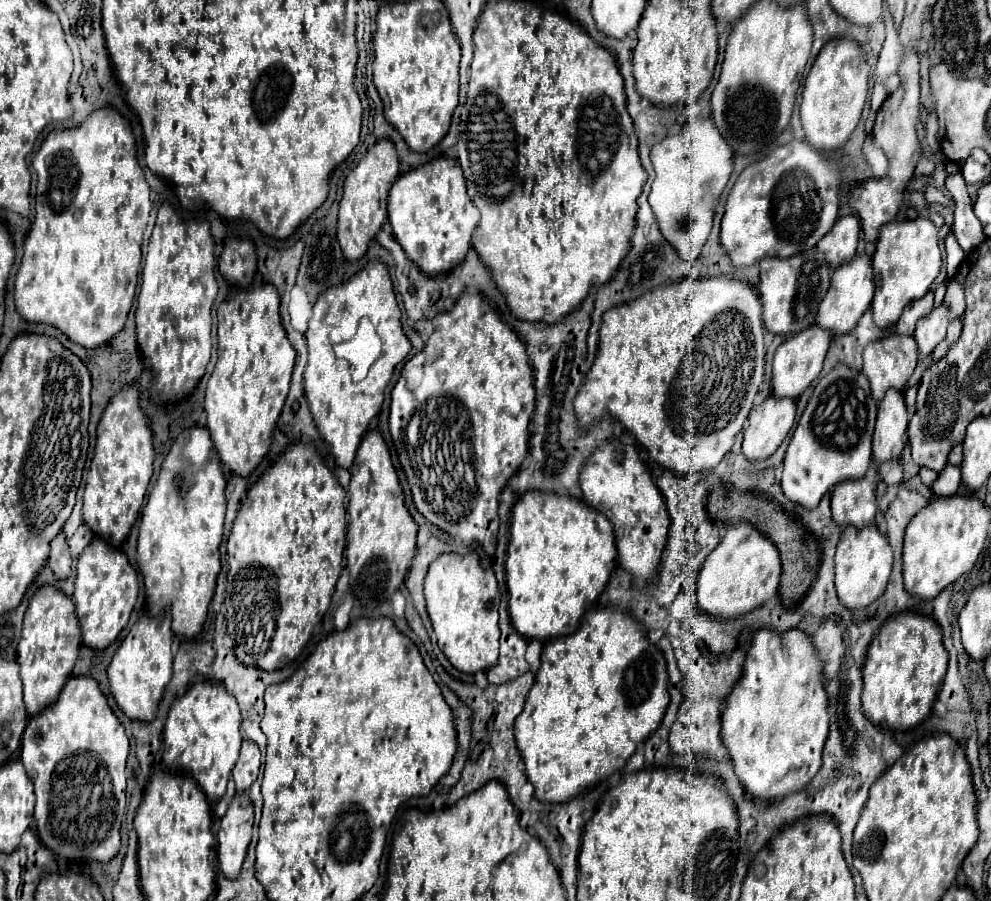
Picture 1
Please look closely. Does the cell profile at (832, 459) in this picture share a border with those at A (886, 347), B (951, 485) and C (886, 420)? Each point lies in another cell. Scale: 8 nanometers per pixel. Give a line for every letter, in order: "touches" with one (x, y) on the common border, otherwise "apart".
A: touches (869, 386)
B: apart
C: touches (873, 434)

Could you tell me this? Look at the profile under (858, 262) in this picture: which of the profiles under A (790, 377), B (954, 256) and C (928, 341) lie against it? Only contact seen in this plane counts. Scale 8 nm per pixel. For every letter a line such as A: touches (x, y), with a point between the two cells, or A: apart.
A: touches (825, 328)
B: apart
C: apart

